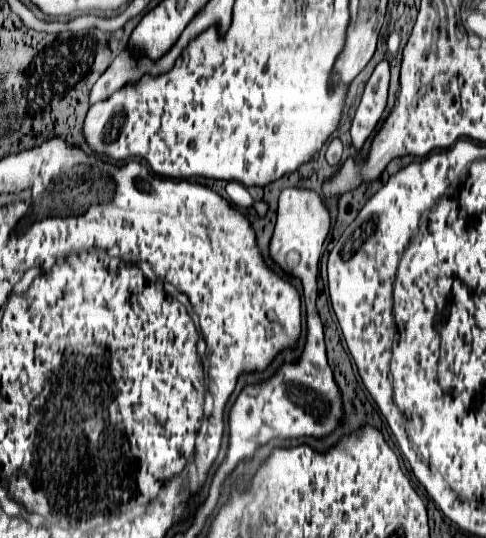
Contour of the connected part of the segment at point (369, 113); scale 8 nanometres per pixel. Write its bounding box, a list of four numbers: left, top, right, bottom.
[350,61,390,149]

